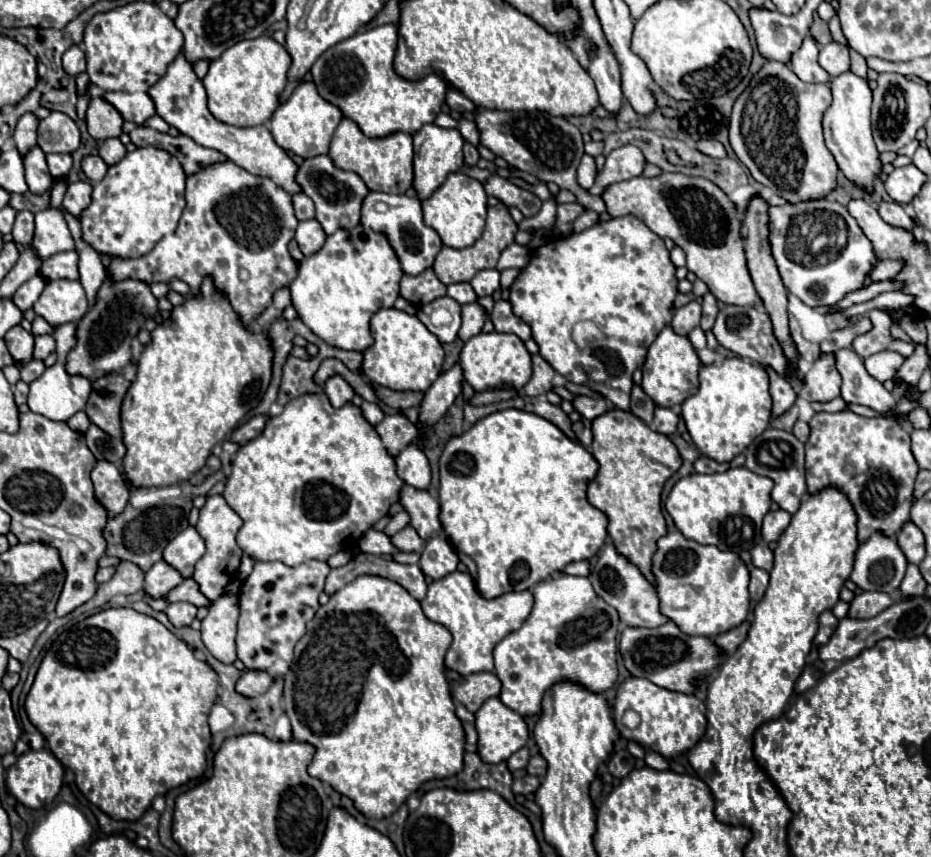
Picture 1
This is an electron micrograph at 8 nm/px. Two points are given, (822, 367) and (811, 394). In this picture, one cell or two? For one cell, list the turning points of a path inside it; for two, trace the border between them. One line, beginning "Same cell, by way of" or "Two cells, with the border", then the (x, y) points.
Same cell, by way of (817, 381)

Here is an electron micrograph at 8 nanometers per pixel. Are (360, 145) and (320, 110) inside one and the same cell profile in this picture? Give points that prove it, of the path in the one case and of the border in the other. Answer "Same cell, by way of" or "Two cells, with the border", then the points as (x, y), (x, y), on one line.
Two cells, with the border (328, 154), (333, 134), (335, 133), (335, 130), (337, 129), (339, 122), (341, 122), (341, 120), (344, 117)

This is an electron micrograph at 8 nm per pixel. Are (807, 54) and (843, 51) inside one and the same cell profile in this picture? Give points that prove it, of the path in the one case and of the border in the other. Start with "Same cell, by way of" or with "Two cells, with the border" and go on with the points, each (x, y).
Two cells, with the border (820, 46), (820, 50), (818, 53), (818, 63), (821, 65), (821, 68), (825, 69), (825, 72), (829, 73), (831, 80)

